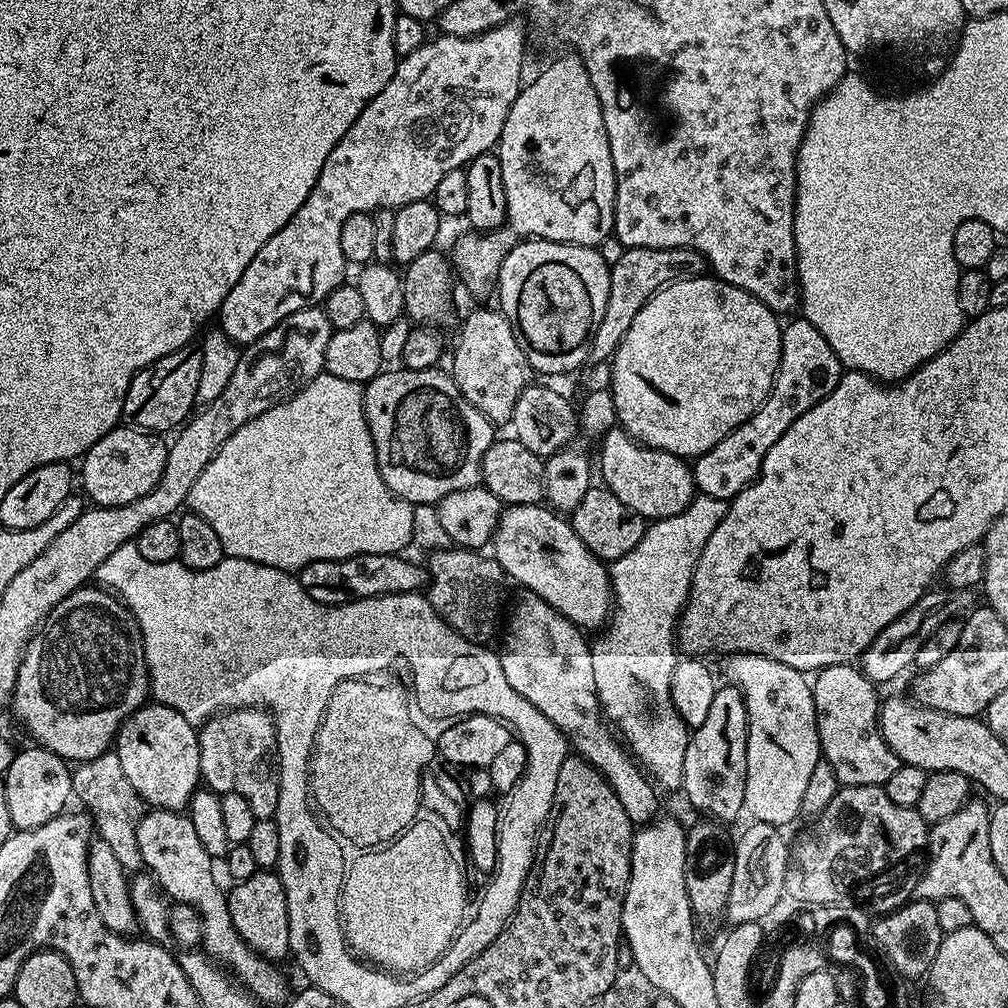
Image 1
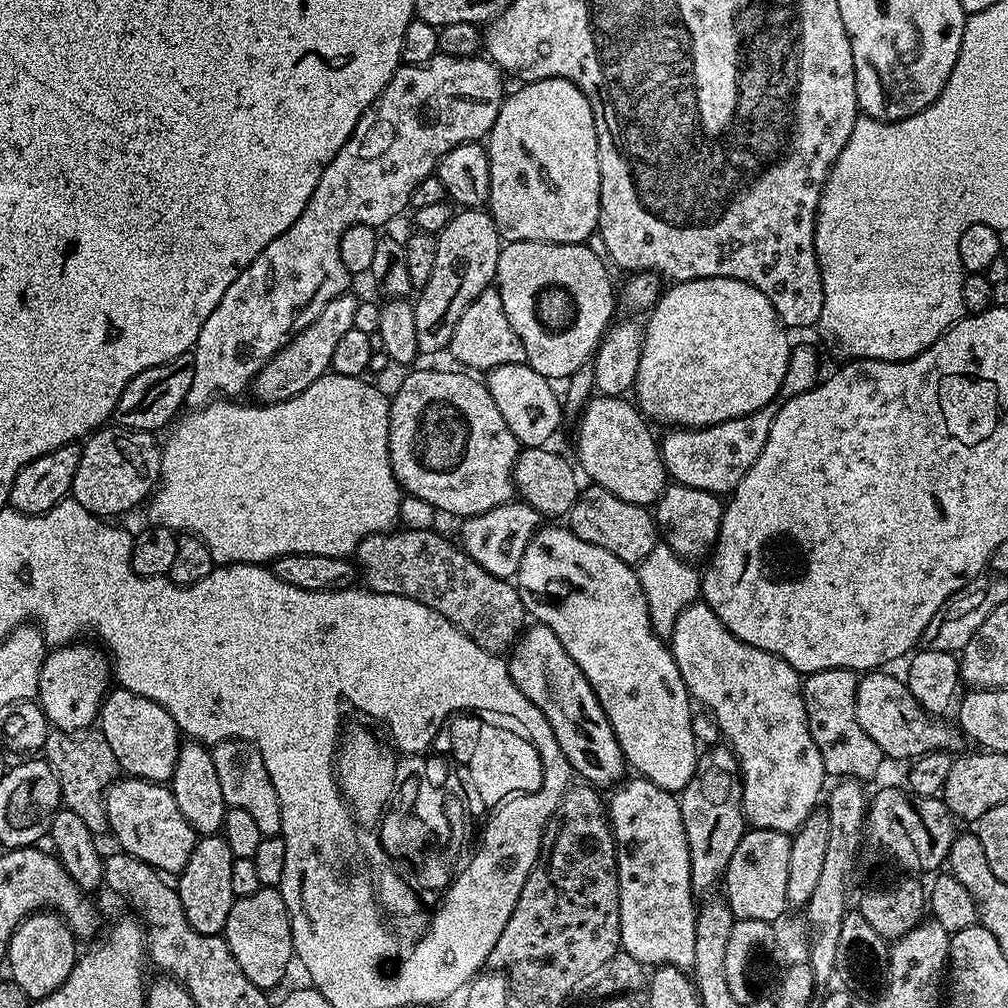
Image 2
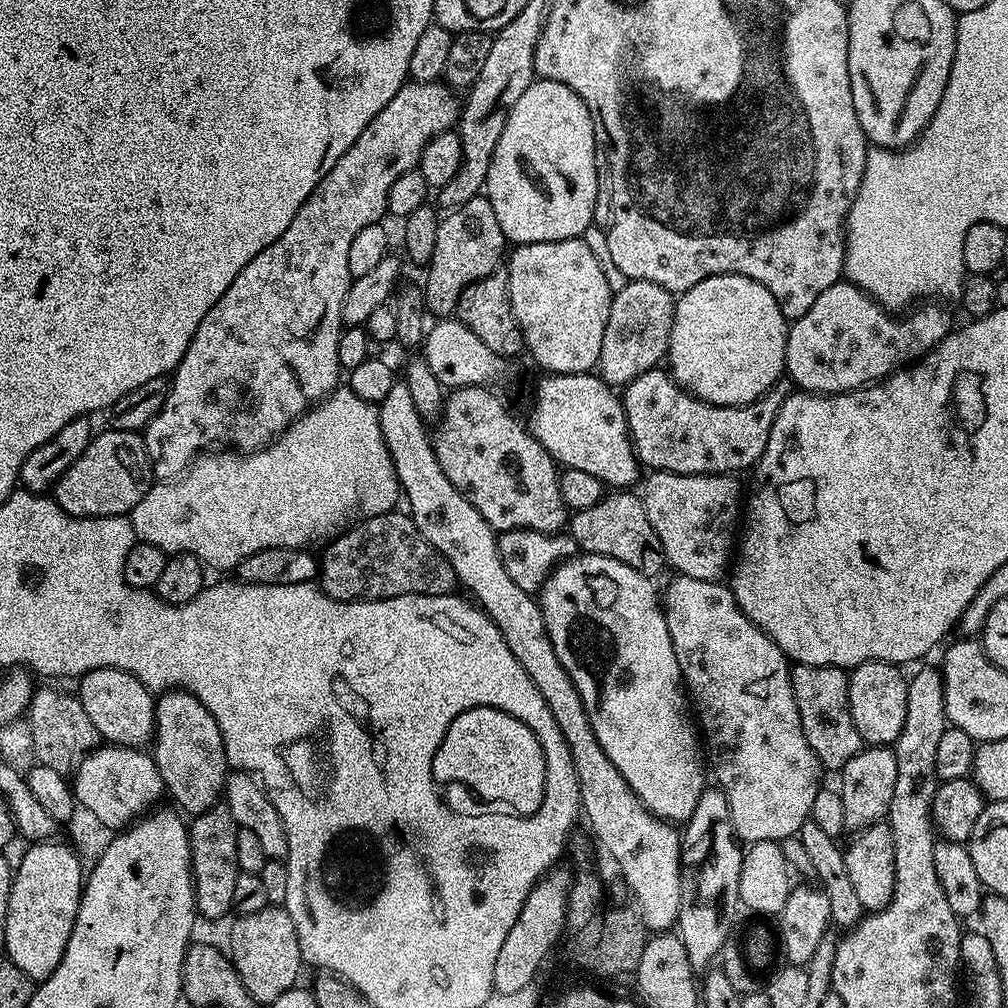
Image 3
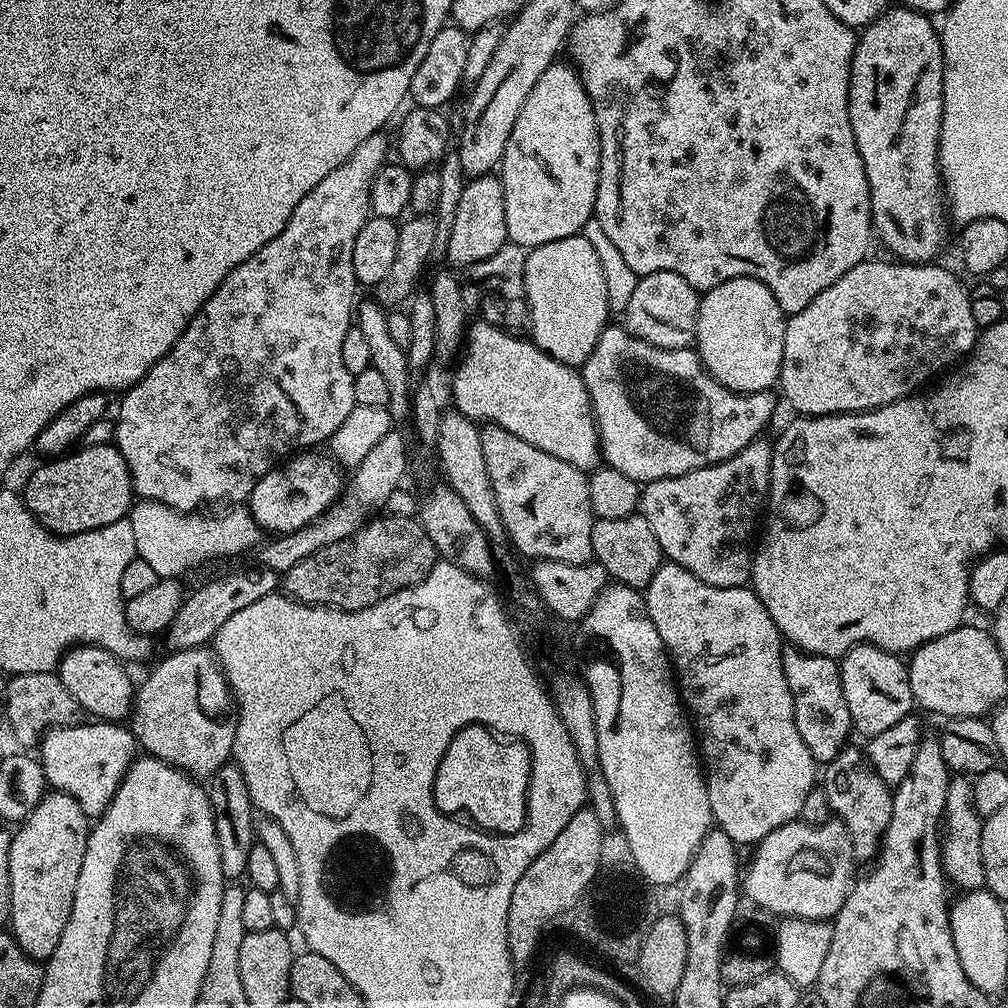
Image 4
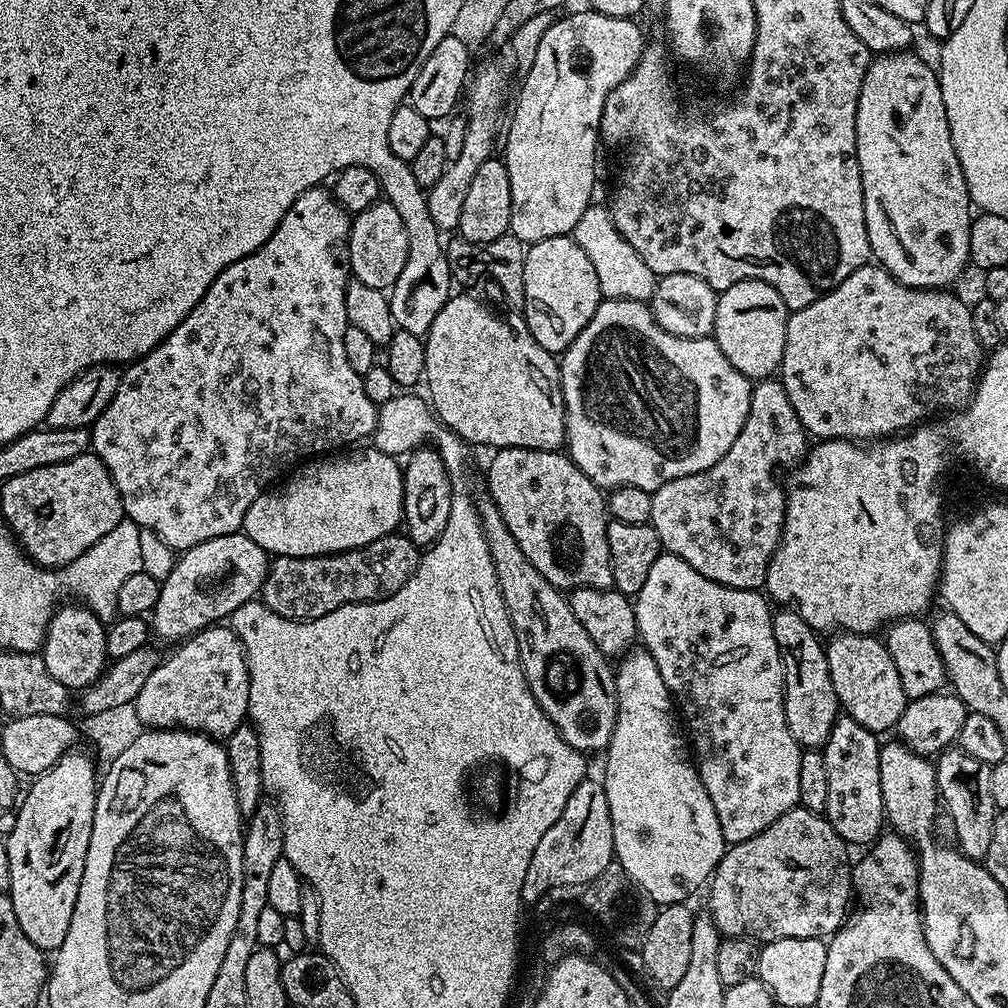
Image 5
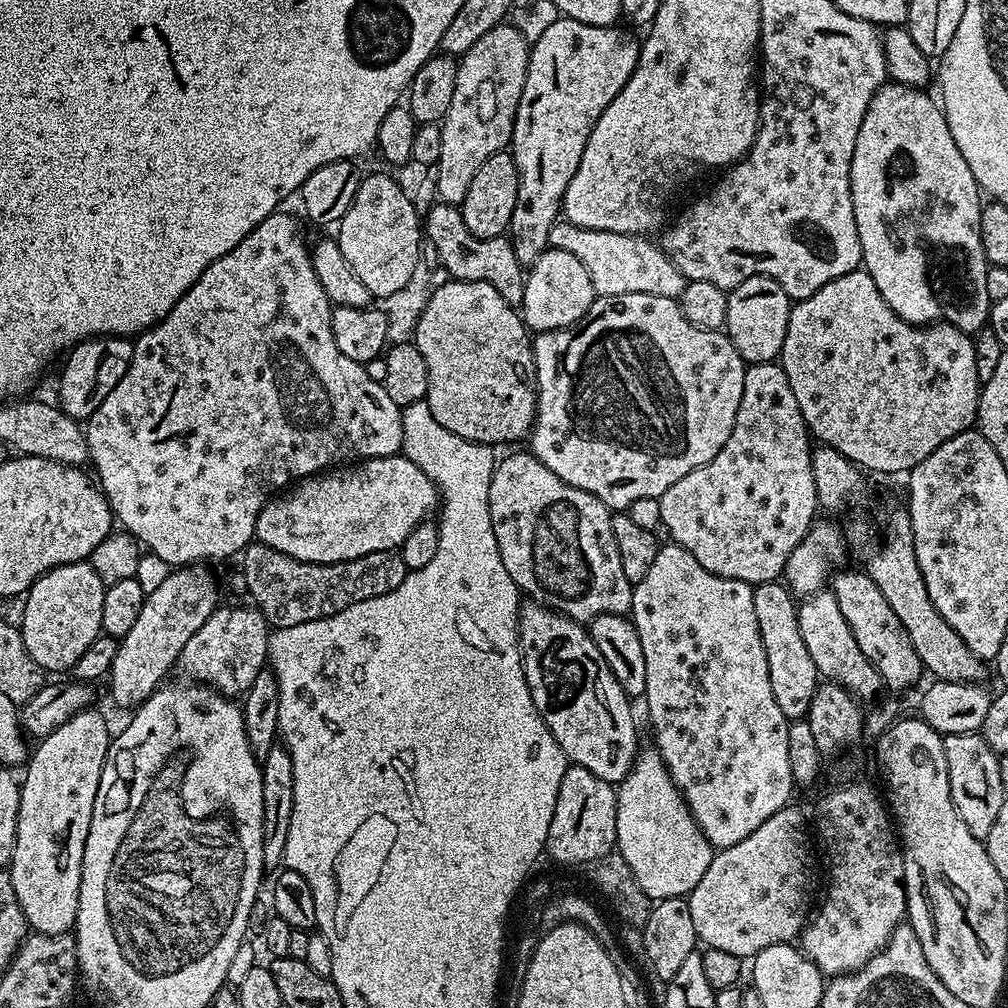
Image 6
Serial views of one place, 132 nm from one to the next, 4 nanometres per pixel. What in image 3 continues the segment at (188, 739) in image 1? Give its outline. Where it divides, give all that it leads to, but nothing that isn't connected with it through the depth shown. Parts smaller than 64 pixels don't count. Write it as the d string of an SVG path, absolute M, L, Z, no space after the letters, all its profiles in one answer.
M95 668L79 677L78 684L82 706L90 722L94 722L101 741L121 748L143 749L153 739L156 731L156 700L147 686L138 682L138 678L121 668Z

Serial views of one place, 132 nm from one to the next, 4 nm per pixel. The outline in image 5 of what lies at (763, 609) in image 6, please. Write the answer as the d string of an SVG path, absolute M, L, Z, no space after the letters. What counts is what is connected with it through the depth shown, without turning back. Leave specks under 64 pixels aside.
M781 607L773 611L772 625L774 642L778 642L784 671L786 726L790 726L790 734L794 734L801 749L823 749L841 711L840 700L834 694L834 682L830 682L830 666L826 662L825 645L817 632L808 625L806 618L802 618L802 614L798 614L793 608Z

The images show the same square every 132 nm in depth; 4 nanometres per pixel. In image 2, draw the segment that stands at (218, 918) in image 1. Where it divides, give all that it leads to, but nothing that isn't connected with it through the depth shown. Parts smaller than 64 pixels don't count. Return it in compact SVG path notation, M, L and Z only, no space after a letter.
M117 778L104 793L104 805L111 835L116 835L120 843L117 845L123 851L134 858L142 858L142 862L161 874L183 871L195 848L198 833L192 829L190 822L186 822L186 818L182 818L182 810L178 810L178 802L174 802L174 794L167 783Z

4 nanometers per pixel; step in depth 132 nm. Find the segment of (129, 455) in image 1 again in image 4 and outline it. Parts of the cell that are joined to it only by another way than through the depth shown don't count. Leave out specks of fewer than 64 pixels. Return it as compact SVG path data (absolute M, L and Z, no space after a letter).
M115 443L81 447L71 454L52 458L41 464L44 465L33 470L28 485L22 488L22 499L24 505L35 514L40 525L47 528L53 536L73 536L86 530L110 526L110 522L118 522L129 515L134 503L132 475L126 458L122 458Z

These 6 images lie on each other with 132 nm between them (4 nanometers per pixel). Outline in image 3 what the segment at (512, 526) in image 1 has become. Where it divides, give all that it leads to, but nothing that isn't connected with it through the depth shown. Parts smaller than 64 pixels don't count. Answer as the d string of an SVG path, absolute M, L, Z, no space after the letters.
M585 552L569 556L563 564L558 564L553 568L547 582L540 587L538 603L542 610L542 618L546 622L546 630L550 634L550 642L554 646L554 654L558 654L558 662L562 662L566 674L570 674L570 678L586 706L590 726L594 726L594 734L598 738L606 758L610 758L610 762L614 762L614 766L618 766L618 774L622 774L622 778L626 778L630 790L634 790L634 794L638 794L641 802L655 816L669 822L677 822L676 820L686 822L690 818L690 814L694 814L694 806L698 806L698 798L706 787L706 781L704 781L706 764L702 759L702 744L698 739L693 717L690 715L690 704L686 699L684 680L680 676L678 658L674 654L674 642L670 642L670 630L666 626L662 596L659 591L656 593L656 588L652 584L655 583L649 577L638 574L638 570L634 570L634 566L626 566L626 562L618 562L618 558L606 558L602 554Z

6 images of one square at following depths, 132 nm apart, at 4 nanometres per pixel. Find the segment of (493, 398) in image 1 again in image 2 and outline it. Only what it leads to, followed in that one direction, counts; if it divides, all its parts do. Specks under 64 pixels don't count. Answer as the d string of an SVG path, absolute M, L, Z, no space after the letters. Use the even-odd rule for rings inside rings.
M490 286L462 310L462 318L458 318L458 326L454 326L454 338L450 338L447 351L457 360L457 365L468 370L484 368L491 370L498 366L523 364L526 361L526 350L522 346L522 338L510 326L510 318L506 318L506 310L502 306L500 290ZM465 364L465 365L464 365Z

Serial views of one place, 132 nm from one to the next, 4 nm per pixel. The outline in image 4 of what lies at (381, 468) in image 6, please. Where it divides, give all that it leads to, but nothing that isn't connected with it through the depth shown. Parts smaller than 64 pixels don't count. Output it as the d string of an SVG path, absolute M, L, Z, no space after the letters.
M304 450L283 461L284 469L272 467L254 486L246 501L247 511L251 512L256 525L265 533L285 534L302 530L314 523L329 507L341 497L341 465L327 455L315 456L312 450Z

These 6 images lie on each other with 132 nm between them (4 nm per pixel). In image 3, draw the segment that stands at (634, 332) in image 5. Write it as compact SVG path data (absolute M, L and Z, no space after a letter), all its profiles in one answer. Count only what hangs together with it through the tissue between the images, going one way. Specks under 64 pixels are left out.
M657 366L649 369L648 372L640 374L633 378L622 392L624 402L624 413L626 414L626 422L628 423L628 432L632 435L632 445L636 451L636 457L640 459L641 465L645 469L655 470L657 472L677 472L683 476L715 476L717 474L740 474L743 468L751 469L760 460L760 455L766 450L766 442L770 438L770 430L774 418L778 414L778 410L782 406L782 402L787 396L791 396L794 391L794 385L791 379L781 378L776 381L776 385L770 389L766 395L759 396L753 404L749 404L742 408L731 408L730 406L718 406L717 404L708 404L705 400L700 400L696 396L685 392L671 375L663 367Z

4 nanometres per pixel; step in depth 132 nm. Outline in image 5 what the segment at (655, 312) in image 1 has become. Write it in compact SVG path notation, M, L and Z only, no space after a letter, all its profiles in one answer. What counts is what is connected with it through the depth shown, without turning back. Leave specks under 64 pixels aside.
M743 280L717 295L712 336L716 345L722 350L722 354L730 358L730 366L734 366L734 370L738 370L755 382L771 377L779 369L786 346L786 326L789 315L790 309L784 305L778 290L774 290L774 286L761 280Z

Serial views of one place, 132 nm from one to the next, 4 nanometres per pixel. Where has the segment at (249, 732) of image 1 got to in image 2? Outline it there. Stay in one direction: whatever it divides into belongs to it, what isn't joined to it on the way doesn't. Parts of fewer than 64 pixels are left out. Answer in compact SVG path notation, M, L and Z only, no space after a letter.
M217 740L210 748L214 758L214 770L221 783L222 796L231 808L245 810L253 815L264 836L279 835L281 830L281 802L275 793L274 784L262 762L262 754L255 746L245 740Z

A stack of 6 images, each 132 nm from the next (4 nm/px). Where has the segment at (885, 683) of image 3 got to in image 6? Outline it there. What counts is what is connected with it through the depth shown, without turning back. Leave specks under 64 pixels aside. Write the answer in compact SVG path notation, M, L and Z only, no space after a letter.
M831 590L815 592L799 601L798 630L802 633L802 642L806 642L806 650L810 650L810 658L814 658L817 672L825 681L841 684L861 702L877 699L875 696L882 692L878 670L874 670L870 658L862 654L846 618L842 618L842 610L838 610L838 598L834 598Z

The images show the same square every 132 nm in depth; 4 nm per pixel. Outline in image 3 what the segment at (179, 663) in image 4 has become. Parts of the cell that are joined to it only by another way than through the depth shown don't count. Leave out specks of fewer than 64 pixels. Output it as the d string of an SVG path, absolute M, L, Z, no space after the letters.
M169 690L156 700L156 731L150 755L162 774L167 795L176 799L175 807L181 813L192 818L202 815L221 799L230 773L226 750L218 722L198 698L183 690Z

